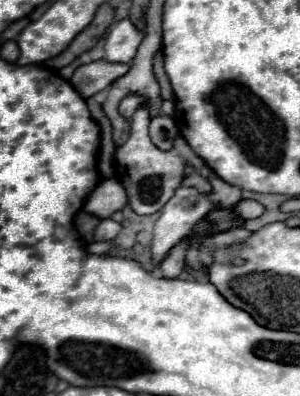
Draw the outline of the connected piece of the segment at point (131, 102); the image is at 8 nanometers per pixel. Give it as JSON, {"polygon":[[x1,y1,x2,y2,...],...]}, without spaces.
{"polygon":[[129,95,129,99,123,99,121,103,121,115,125,115,131,121,131,135,129,139,117,149,115,159,125,169,125,173,119,175,121,183,127,189,129,203,135,213,139,215,151,215,157,213,173,195,173,191,181,185,183,171,185,171,185,161,177,151,161,151,153,145,149,137,149,111,139,109,141,97]]}

